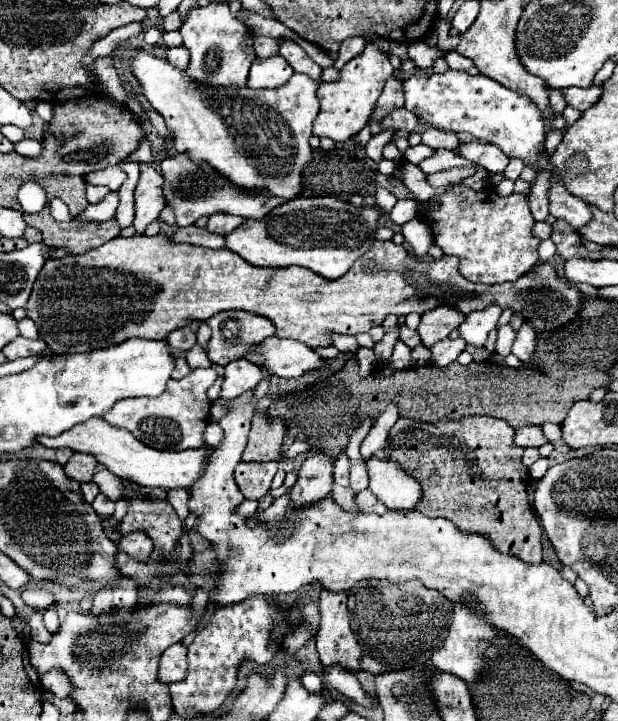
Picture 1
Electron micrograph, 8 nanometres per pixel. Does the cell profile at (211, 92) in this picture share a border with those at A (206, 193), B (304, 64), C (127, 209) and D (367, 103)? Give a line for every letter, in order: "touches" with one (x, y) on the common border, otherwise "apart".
A: touches (229, 181)
B: touches (309, 75)
C: apart
D: touches (318, 99)

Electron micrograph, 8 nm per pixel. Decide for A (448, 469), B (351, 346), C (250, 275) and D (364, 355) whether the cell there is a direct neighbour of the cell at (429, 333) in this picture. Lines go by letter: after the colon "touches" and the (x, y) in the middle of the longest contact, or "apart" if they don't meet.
A: apart
B: apart
C: touches (446, 306)
D: apart

